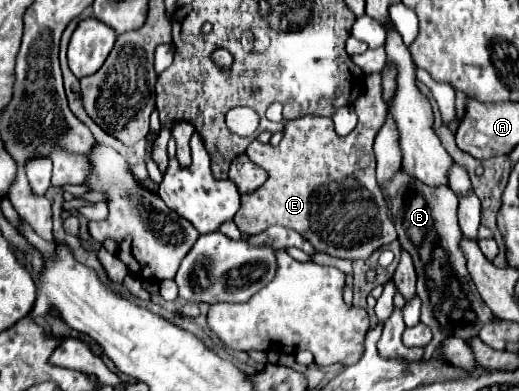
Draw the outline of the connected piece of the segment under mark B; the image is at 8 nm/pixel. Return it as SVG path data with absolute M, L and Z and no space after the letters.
M403 169L393 177L387 193L391 195L391 219L399 241L413 257L417 295L421 299L421 323L433 331L433 341L429 345L435 347L447 337L461 337L465 341L477 337L483 325L491 323L495 315L479 297L467 271L467 259L459 245L463 233L457 223L457 195L449 187L429 189L427 185L413 181L413 177L405 177Z

